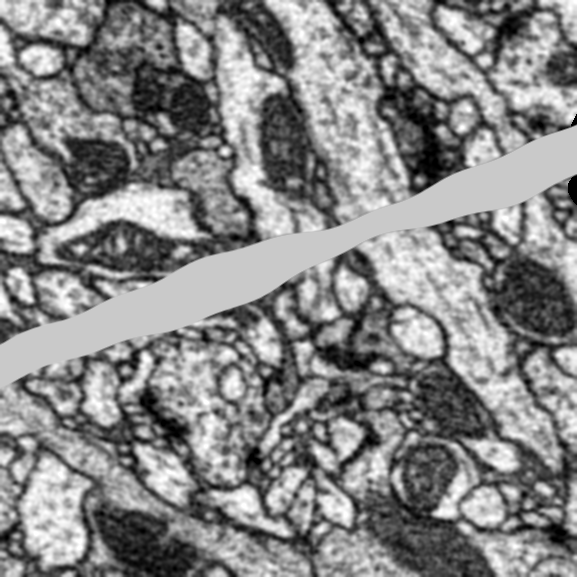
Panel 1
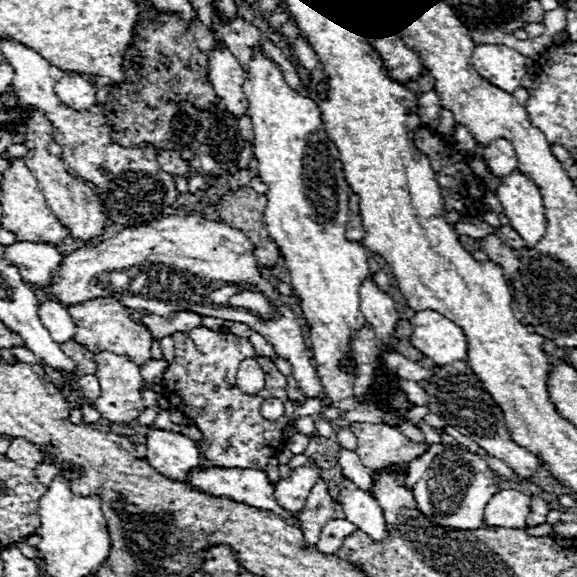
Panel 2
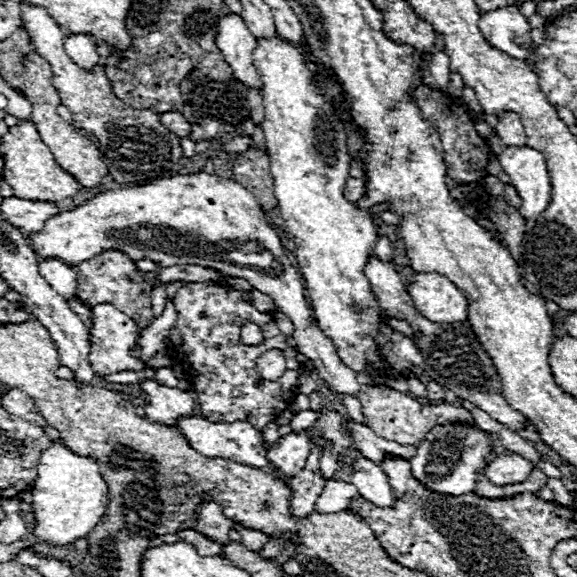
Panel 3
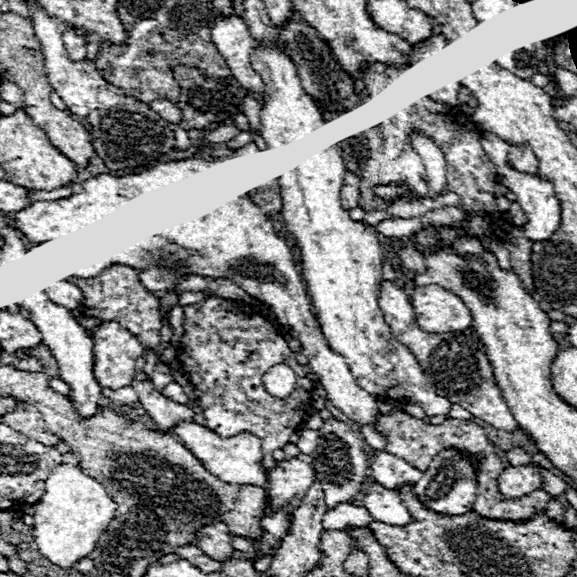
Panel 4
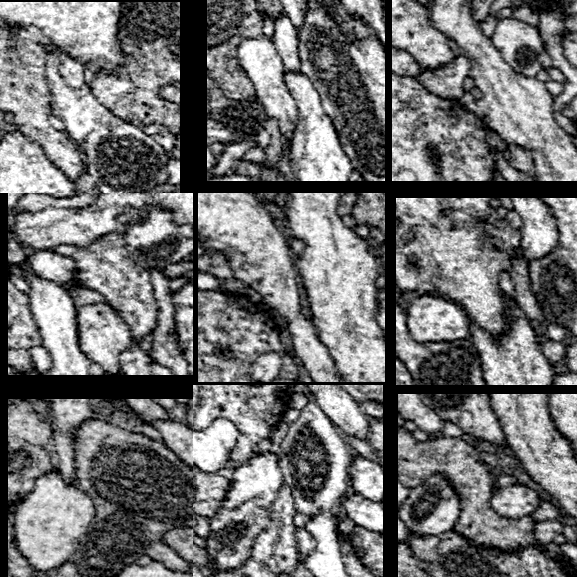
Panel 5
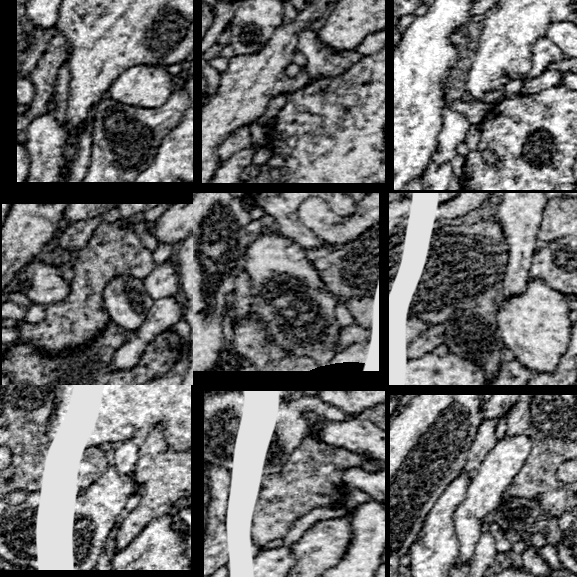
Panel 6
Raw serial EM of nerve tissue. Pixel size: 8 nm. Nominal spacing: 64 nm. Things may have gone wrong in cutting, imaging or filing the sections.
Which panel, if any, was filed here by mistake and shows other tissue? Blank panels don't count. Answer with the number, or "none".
none

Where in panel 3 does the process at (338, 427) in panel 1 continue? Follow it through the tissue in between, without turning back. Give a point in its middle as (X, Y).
(392, 415)

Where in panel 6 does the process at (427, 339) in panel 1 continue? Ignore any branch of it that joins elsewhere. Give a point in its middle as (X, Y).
(149, 87)

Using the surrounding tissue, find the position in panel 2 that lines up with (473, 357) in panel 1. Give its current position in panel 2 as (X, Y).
(496, 360)

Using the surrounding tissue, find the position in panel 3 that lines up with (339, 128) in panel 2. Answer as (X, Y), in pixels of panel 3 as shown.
(345, 88)

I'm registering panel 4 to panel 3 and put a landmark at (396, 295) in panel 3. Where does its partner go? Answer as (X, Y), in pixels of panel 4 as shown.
(403, 310)

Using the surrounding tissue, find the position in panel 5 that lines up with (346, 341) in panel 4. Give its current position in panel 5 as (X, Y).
(334, 334)

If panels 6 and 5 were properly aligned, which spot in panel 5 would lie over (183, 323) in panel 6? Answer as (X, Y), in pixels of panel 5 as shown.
(350, 526)

